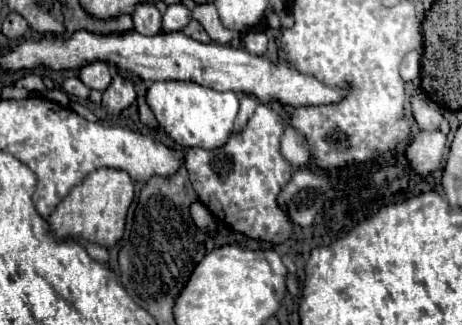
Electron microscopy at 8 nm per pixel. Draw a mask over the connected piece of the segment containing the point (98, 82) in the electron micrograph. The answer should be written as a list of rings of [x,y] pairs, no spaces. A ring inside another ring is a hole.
[[[90,63],[90,65],[84,65],[80,71],[78,71],[78,77],[80,81],[90,87],[90,89],[96,89],[96,91],[104,91],[108,85],[110,85],[110,67],[106,63]]]

